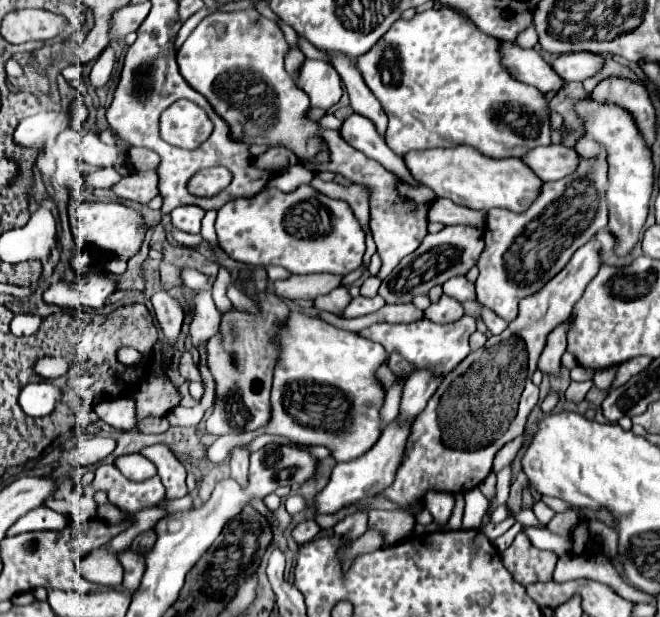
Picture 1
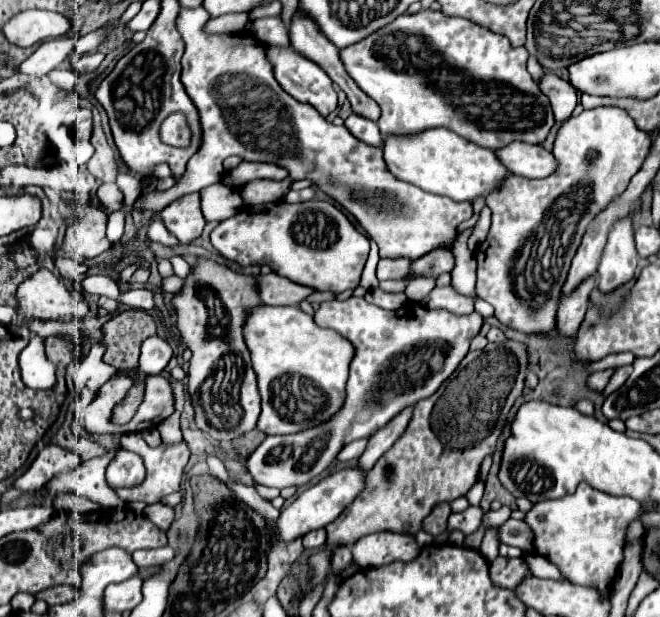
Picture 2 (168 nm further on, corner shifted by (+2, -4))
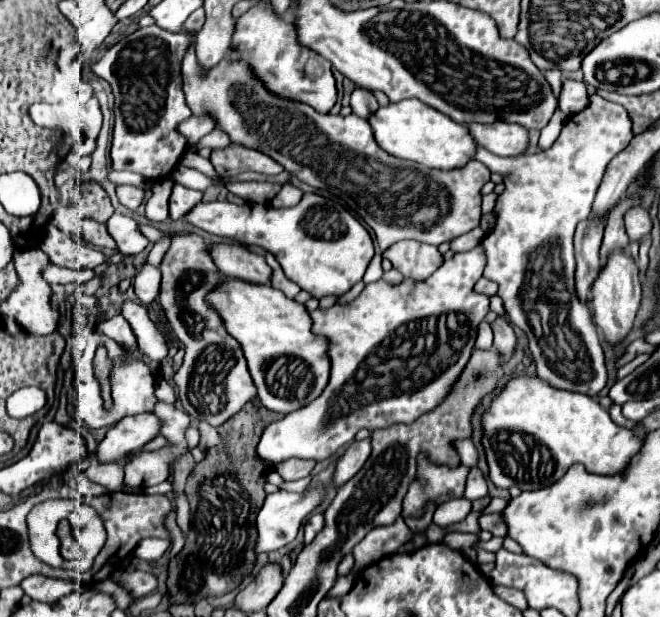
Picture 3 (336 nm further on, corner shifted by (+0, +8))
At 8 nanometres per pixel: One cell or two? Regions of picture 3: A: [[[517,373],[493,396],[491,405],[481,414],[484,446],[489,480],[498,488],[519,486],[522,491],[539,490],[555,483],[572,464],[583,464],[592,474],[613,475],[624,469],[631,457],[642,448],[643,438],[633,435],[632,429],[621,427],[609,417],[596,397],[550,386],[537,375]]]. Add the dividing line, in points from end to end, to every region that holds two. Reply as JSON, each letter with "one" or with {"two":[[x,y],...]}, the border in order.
{"A":"one"}

